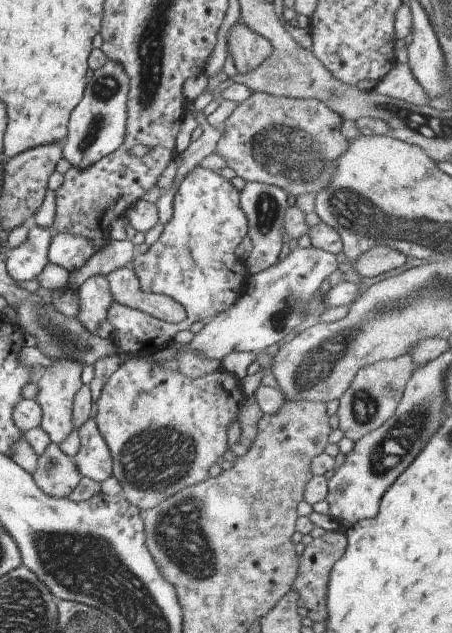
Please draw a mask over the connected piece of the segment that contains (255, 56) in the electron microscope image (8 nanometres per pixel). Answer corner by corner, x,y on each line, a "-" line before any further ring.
242,20
230,26
225,38
225,49
232,57
237,74
256,69
272,53
270,42
250,31

